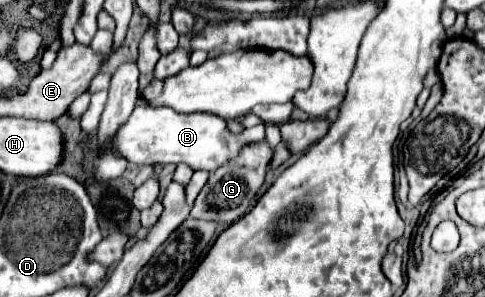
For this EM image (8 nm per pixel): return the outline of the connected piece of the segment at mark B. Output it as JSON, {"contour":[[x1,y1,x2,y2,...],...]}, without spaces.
{"contour":[[137,104,135,112,129,116,127,124,115,134,115,148,121,156,135,164,189,164,193,170,213,172,225,162,239,156,241,148,253,142,265,140,265,124,247,128,243,134,233,134,227,128,227,122,217,114,193,112,181,114,169,106,147,106]]}

